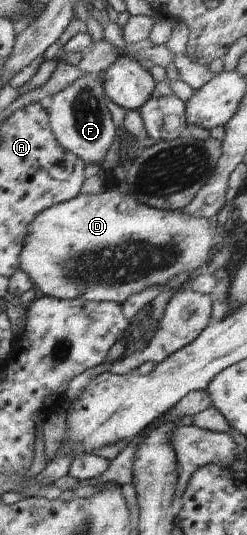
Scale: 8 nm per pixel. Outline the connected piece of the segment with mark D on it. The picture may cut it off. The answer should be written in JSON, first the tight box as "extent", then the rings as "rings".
{"extent":[20,189,216,304],"rings":[[[108,189],[99,195],[78,195],[76,198],[67,200],[63,203],[55,204],[50,208],[44,209],[31,224],[23,251],[20,253],[20,269],[27,272],[32,280],[35,282],[36,287],[40,289],[44,295],[57,297],[58,299],[82,299],[91,301],[114,301],[124,304],[132,294],[142,292],[150,286],[164,286],[168,284],[168,280],[172,280],[176,274],[180,272],[188,272],[200,268],[210,260],[212,255],[212,248],[216,244],[216,221],[210,222],[207,218],[198,218],[188,216],[180,211],[164,211],[148,205],[143,205],[130,194],[122,194],[116,190]]]}

